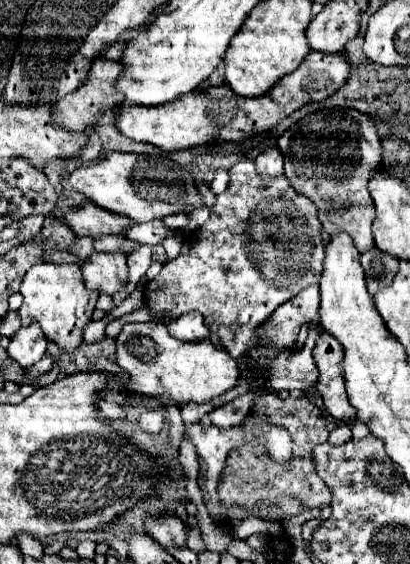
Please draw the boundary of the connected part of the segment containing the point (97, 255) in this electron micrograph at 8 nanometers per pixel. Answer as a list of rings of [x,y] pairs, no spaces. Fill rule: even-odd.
[[[94,251],[80,265],[80,269],[86,287],[96,289],[100,293],[114,295],[128,281],[128,265],[126,265],[126,255],[122,251],[112,251],[112,253]]]

